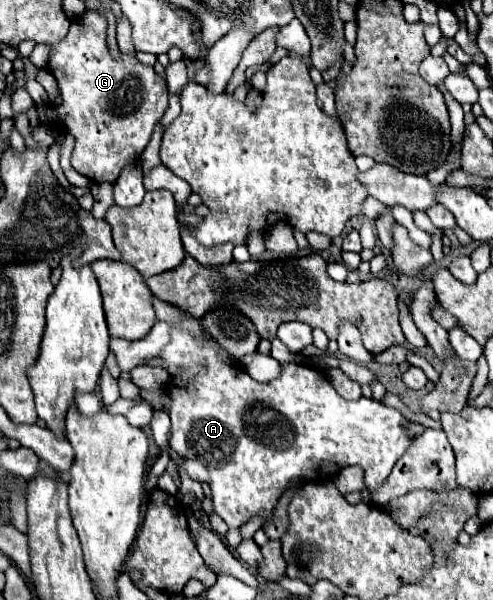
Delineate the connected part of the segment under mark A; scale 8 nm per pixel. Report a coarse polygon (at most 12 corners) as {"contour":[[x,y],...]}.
{"contour":[[183,311],[169,445],[215,513],[271,521],[349,465],[373,493],[411,421],[315,367],[259,383]]}

